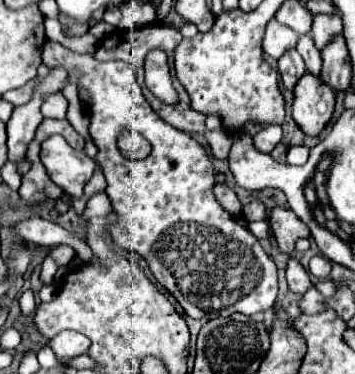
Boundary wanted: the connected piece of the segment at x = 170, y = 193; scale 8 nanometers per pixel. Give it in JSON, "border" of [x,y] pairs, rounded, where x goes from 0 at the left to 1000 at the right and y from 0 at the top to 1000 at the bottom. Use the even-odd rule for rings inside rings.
{"border":[[[130,107],[130,112],[124,112],[118,166],[124,166],[135,182],[180,182],[180,187],[192,193],[192,209],[203,209],[203,198],[220,193],[225,203],[220,203],[220,214],[214,214],[214,230],[220,230],[220,241],[242,241],[242,246],[248,246],[254,364],[265,369],[265,385],[276,390],[270,428],[276,428],[276,433],[287,439],[287,449],[293,449],[293,471],[299,471],[301,487],[299,519],[304,529],[310,529],[310,545],[315,545],[321,567],[338,578],[338,594],[310,610],[315,636],[321,636],[344,663],[389,674],[389,679],[417,701],[417,711],[423,711],[428,733],[439,738],[439,749],[445,749],[456,765],[473,759],[473,765],[468,765],[473,781],[507,807],[507,818],[518,824],[518,834],[524,834],[535,850],[580,850],[580,856],[597,856],[597,850],[614,850],[614,845],[648,845],[648,840],[659,840],[659,834],[682,834],[682,840],[693,840],[693,845],[710,845],[710,840],[721,840],[721,834],[744,834],[744,829],[766,824],[766,818],[772,818],[772,802],[777,802],[777,786],[783,786],[783,717],[777,717],[766,684],[738,663],[738,652],[727,647],[727,636],[721,636],[699,610],[676,604],[670,588],[654,588],[654,583],[614,551],[614,540],[608,540],[608,529],[603,529],[603,519],[597,519],[597,503],[603,503],[603,449],[597,449],[597,439],[592,439],[575,396],[569,396],[552,374],[541,374],[530,358],[507,353],[501,342],[490,342],[490,337],[479,337],[479,332],[468,332],[468,326],[456,326],[456,316],[445,316],[445,305],[434,305],[434,294],[423,289],[423,278],[417,278],[417,273],[406,267],[406,257],[400,257],[400,241],[394,241],[394,230],[389,230],[389,219],[383,219],[383,203],[377,203],[372,176],[355,171],[355,166],[276,166],[276,160],[265,155],[265,144],[220,144],[220,139],[186,134],[169,112],[152,112],[152,107]],[[349,348],[389,348],[389,353],[423,380],[423,390],[428,390],[423,417],[411,417],[406,428],[383,428],[383,433],[377,433],[377,428],[361,428],[361,422],[332,401],[332,369],[338,369],[338,358],[344,358]]]}

